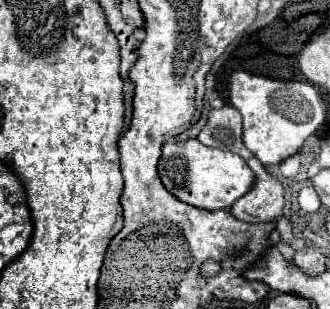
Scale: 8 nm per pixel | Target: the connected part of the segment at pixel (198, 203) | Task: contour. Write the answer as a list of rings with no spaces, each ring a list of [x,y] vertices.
[[[169,140],[163,146],[159,160],[159,178],[167,192],[171,192],[177,200],[201,210],[229,210],[235,200],[253,188],[255,182],[255,174],[239,154],[225,152],[221,148],[209,148],[199,140]]]

